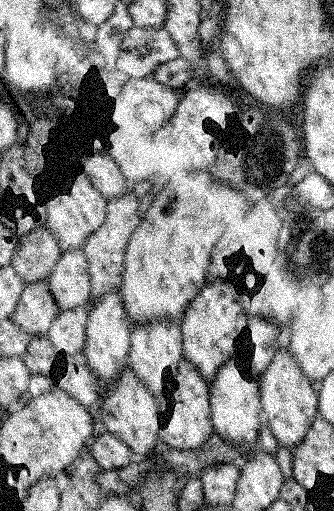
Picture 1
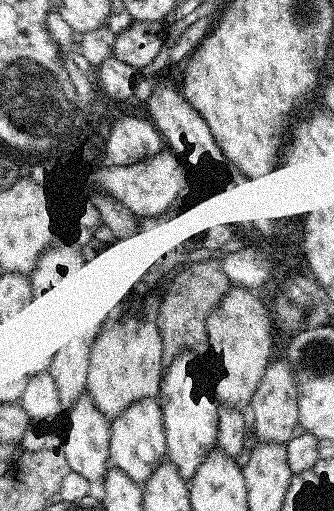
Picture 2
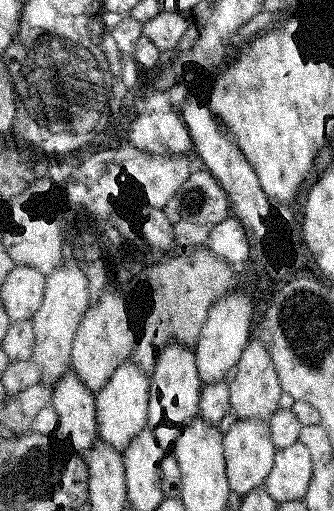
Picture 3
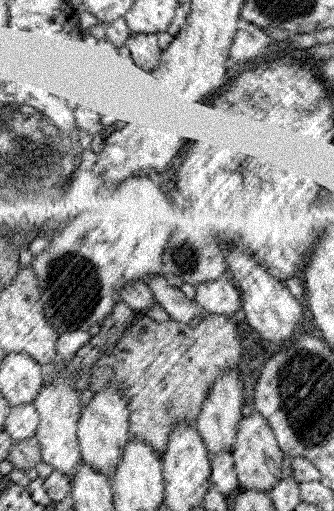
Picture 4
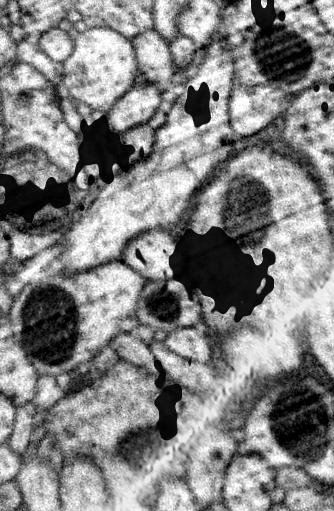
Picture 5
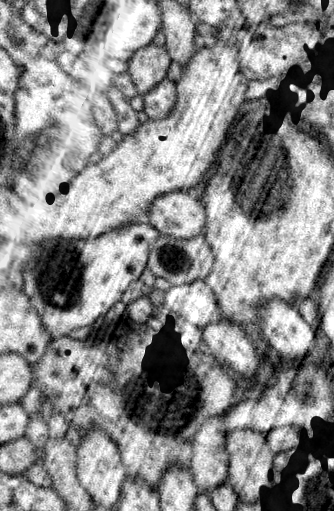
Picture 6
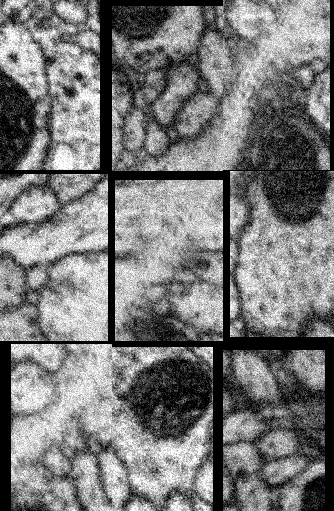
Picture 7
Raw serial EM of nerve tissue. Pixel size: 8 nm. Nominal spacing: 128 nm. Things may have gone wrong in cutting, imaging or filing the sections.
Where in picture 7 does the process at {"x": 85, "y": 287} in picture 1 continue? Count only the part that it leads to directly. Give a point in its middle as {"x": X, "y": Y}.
{"x": 29, "y": 388}

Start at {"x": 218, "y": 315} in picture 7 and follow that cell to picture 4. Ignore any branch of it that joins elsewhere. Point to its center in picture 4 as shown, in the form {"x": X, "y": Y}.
{"x": 221, "y": 298}

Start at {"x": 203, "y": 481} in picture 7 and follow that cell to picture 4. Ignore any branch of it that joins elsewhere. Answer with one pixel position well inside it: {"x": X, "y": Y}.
{"x": 222, "y": 415}

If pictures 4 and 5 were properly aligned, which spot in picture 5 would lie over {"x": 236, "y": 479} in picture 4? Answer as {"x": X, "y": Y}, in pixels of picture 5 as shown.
{"x": 230, "y": 499}

